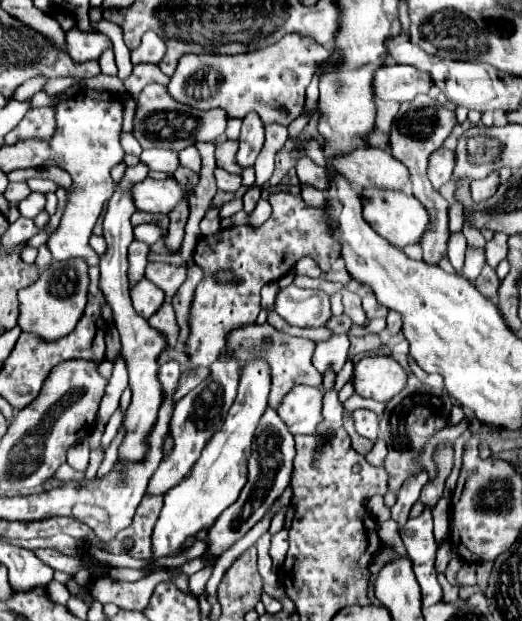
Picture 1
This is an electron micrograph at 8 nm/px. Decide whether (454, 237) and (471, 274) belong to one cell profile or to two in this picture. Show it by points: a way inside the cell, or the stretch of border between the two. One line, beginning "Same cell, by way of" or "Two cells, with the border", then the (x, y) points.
Two cells, with the border (460, 273), (464, 266), (465, 252), (468, 245)

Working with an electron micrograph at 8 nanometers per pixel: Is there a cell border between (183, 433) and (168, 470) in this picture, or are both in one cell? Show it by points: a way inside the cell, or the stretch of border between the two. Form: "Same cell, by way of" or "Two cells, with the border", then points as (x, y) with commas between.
Same cell, by way of (169, 465)

